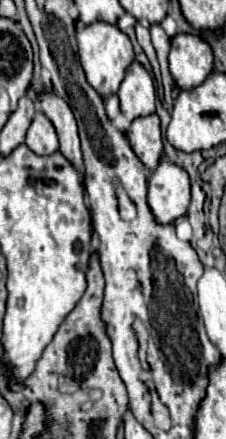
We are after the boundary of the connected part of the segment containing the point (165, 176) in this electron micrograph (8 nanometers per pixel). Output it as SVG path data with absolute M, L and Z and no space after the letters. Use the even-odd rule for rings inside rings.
M163 155L157 169L149 175L149 197L147 203L157 223L171 223L187 213L189 207L189 177L185 169L179 169L173 161Z

